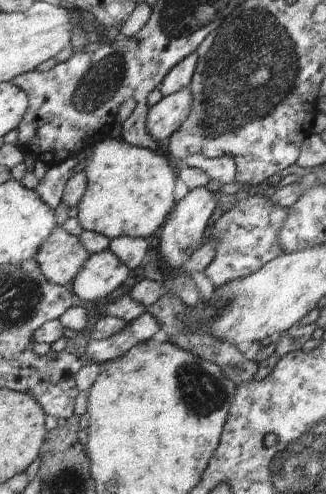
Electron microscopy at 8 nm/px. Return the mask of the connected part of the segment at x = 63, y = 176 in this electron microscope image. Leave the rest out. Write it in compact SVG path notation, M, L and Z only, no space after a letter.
M79 154L68 156L62 163L50 167L46 174L41 178L40 185L35 190L38 197L48 203L52 209L56 209L65 197L67 182L73 177L72 170L80 162Z

